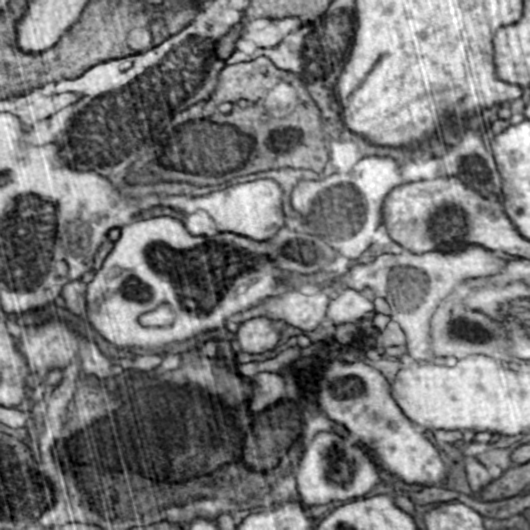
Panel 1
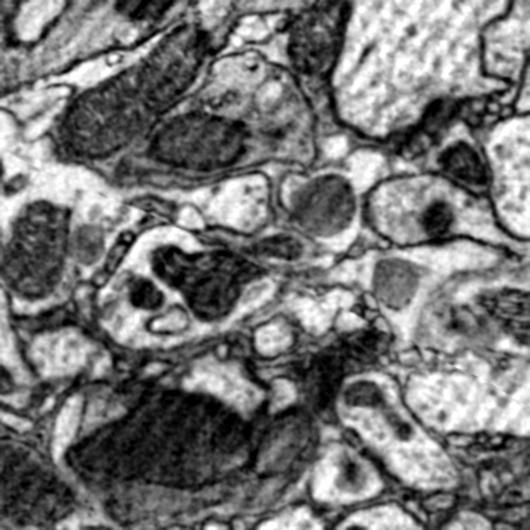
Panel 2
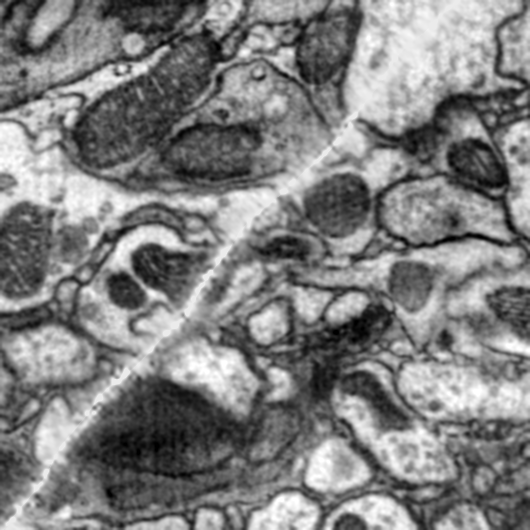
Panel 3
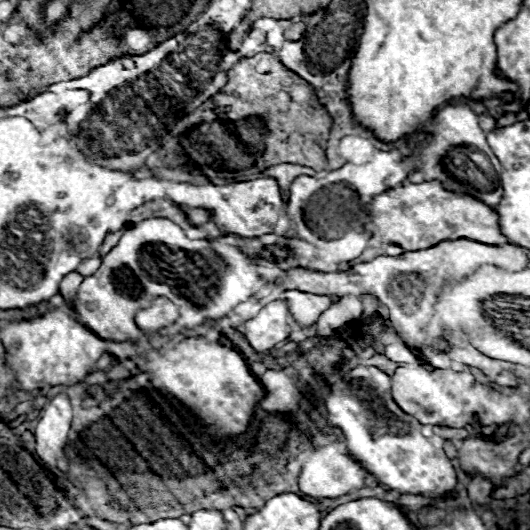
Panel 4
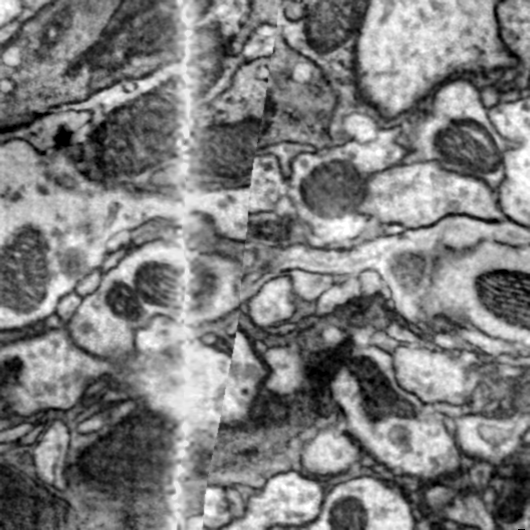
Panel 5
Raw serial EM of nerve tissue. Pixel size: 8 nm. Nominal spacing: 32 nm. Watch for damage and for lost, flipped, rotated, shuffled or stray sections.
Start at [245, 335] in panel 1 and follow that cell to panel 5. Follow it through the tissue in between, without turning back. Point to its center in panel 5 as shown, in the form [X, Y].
[274, 302]

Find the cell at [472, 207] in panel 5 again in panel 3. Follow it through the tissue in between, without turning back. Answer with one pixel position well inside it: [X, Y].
[422, 211]

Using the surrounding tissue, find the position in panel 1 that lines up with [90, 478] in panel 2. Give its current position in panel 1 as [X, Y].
[78, 472]

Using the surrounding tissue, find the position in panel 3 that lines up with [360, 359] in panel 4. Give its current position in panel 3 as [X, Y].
[364, 354]

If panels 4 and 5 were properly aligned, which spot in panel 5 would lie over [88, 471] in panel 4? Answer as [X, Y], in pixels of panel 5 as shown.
[87, 493]

